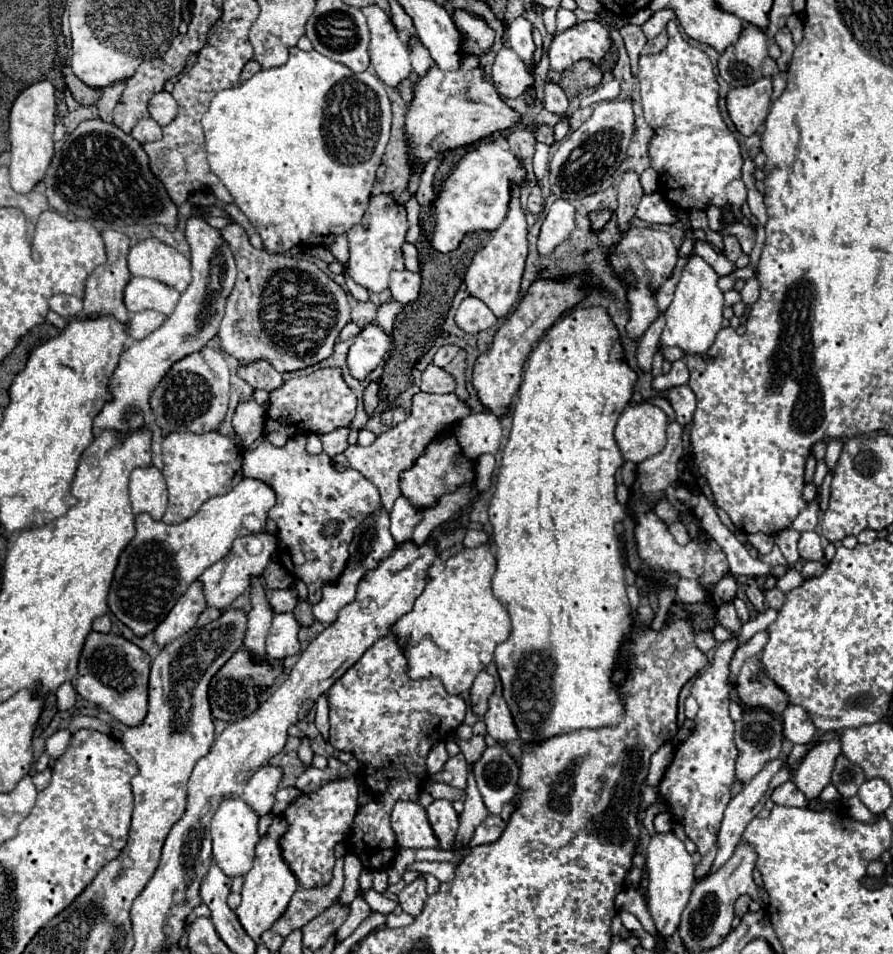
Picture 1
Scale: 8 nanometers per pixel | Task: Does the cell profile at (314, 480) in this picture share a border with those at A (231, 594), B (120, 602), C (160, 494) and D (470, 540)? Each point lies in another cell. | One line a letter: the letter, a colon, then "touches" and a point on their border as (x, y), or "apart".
A: touches (277, 543)
B: touches (270, 488)
C: apart
D: apart

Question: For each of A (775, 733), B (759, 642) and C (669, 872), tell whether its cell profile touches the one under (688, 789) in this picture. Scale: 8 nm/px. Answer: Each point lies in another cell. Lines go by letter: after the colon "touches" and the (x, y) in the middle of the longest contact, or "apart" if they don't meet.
A: touches (736, 750)
B: touches (729, 666)
C: touches (694, 873)

